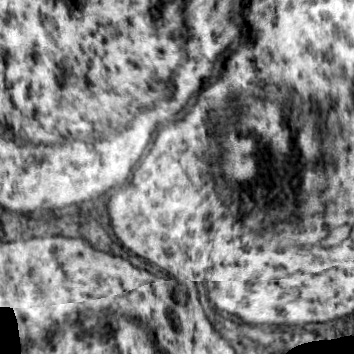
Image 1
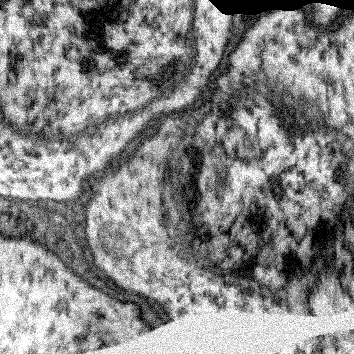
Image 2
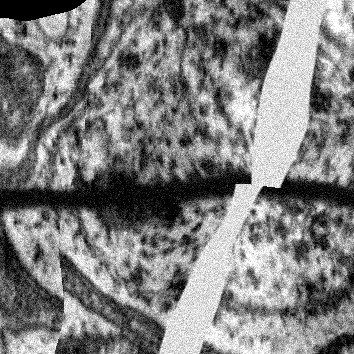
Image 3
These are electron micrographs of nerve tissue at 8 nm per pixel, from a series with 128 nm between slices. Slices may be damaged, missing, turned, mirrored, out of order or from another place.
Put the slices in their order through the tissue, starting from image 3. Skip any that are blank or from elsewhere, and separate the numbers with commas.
3, 2, 1

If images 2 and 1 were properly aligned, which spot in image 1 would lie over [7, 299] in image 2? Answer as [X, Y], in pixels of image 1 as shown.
[27, 291]

